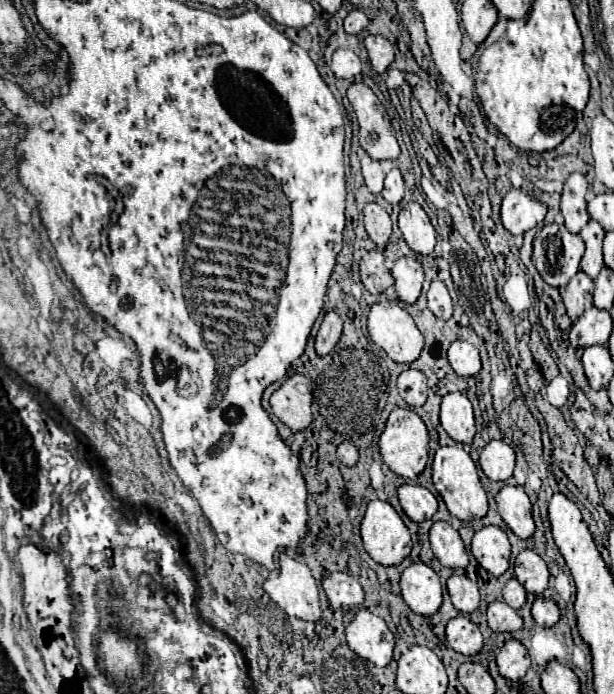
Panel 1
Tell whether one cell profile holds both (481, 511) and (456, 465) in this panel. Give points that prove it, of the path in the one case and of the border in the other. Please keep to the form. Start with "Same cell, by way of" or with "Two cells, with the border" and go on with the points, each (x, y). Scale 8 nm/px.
Same cell, by way of (468, 487)

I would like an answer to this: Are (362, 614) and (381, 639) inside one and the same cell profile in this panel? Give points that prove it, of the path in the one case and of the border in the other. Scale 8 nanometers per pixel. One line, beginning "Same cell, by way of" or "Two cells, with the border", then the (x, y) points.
Same cell, by way of (367, 628)

